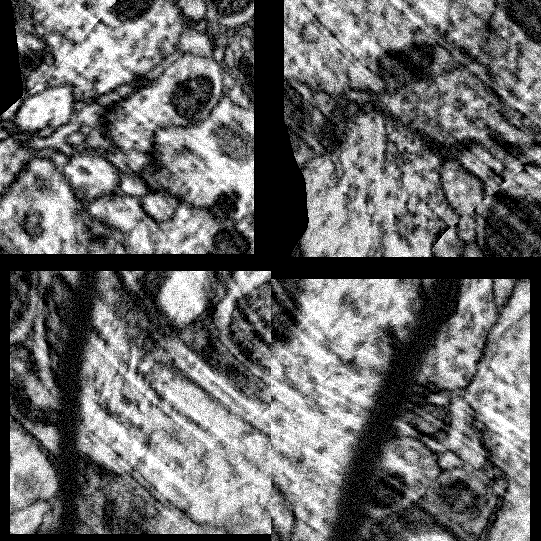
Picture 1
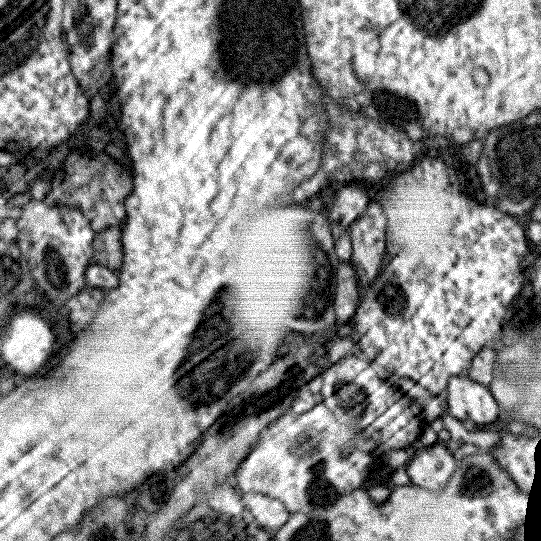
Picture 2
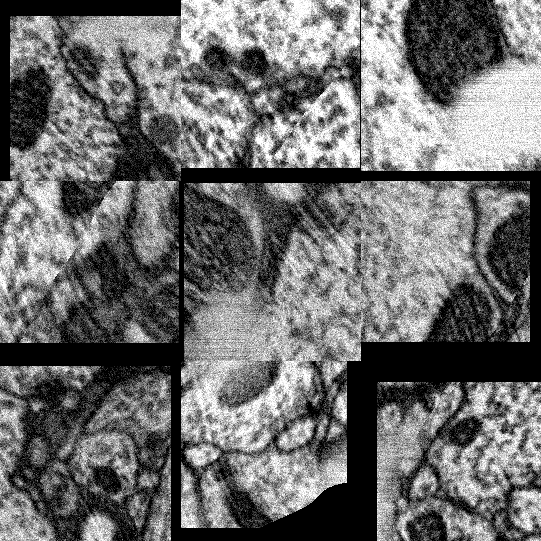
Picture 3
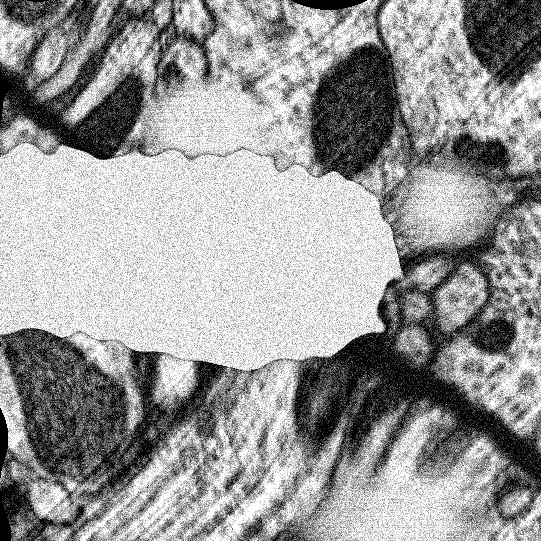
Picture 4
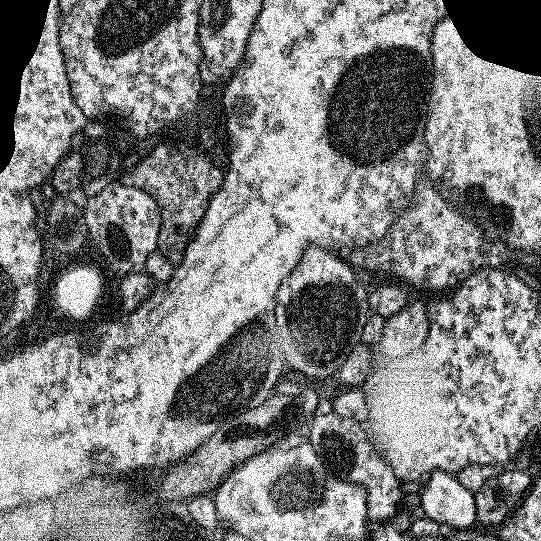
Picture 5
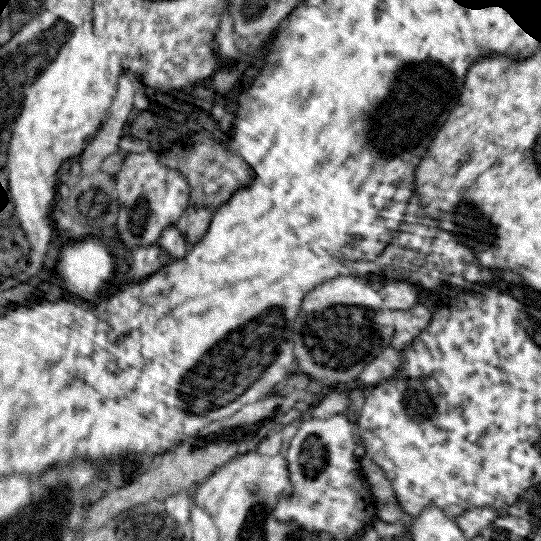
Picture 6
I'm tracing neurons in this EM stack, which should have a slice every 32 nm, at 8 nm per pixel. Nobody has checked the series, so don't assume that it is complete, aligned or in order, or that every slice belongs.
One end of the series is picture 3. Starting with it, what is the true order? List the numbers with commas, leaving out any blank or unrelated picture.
3, 5, 4, 1, 2, 6

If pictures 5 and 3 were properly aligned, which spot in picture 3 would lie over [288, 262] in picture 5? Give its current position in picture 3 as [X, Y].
[467, 215]

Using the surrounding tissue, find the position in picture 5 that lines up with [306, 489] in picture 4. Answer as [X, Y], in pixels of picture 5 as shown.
[168, 443]

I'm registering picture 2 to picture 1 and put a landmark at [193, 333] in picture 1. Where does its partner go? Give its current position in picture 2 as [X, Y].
[11, 378]

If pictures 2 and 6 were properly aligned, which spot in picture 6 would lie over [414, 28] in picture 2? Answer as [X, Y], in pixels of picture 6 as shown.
[531, 166]

